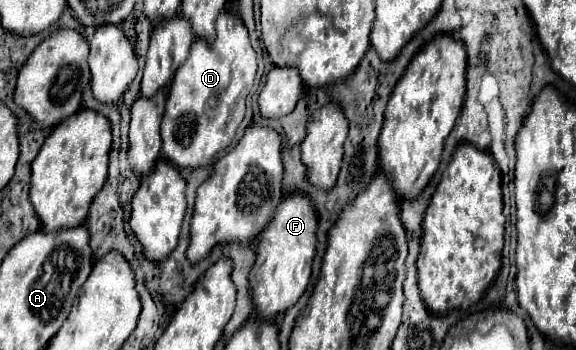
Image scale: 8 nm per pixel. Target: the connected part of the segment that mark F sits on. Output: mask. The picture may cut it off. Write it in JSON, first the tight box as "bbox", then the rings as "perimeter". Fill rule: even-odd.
{"bbox":[250,193,318,319],"perimeter":[[[286,193],[274,211],[274,219],[258,235],[256,243],[256,263],[250,271],[250,287],[256,311],[264,319],[274,319],[292,307],[310,281],[312,259],[316,253],[316,227],[318,215],[306,193]]]}

